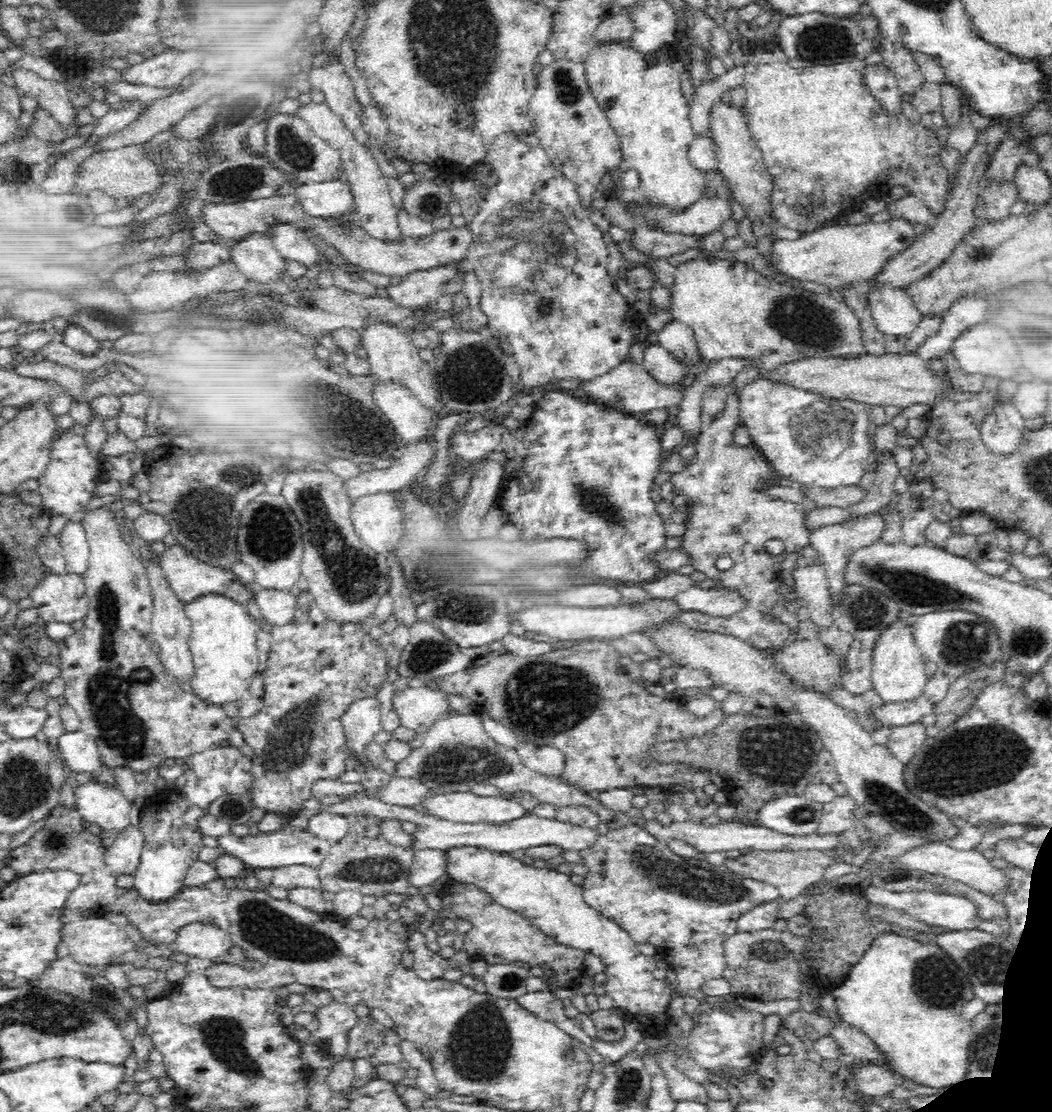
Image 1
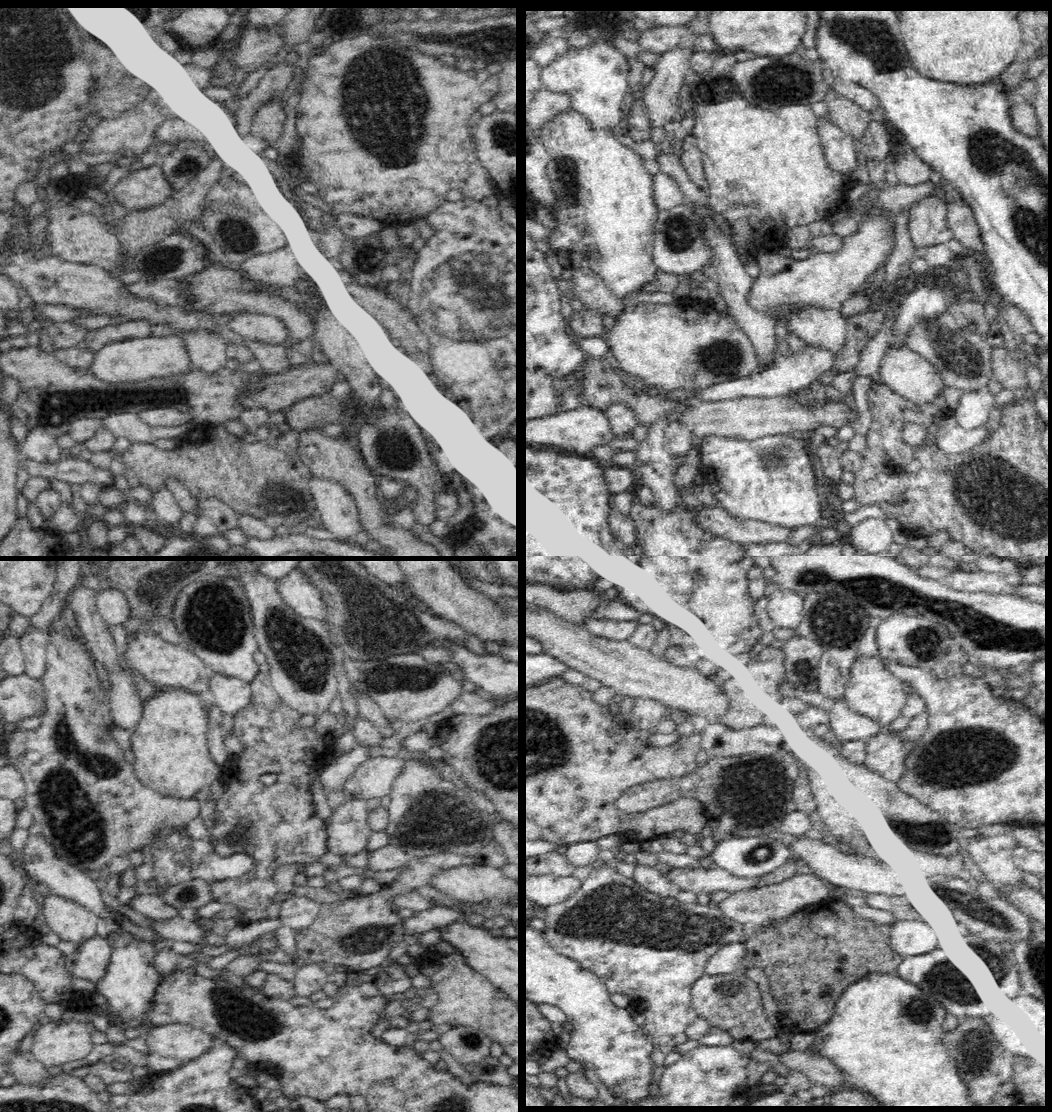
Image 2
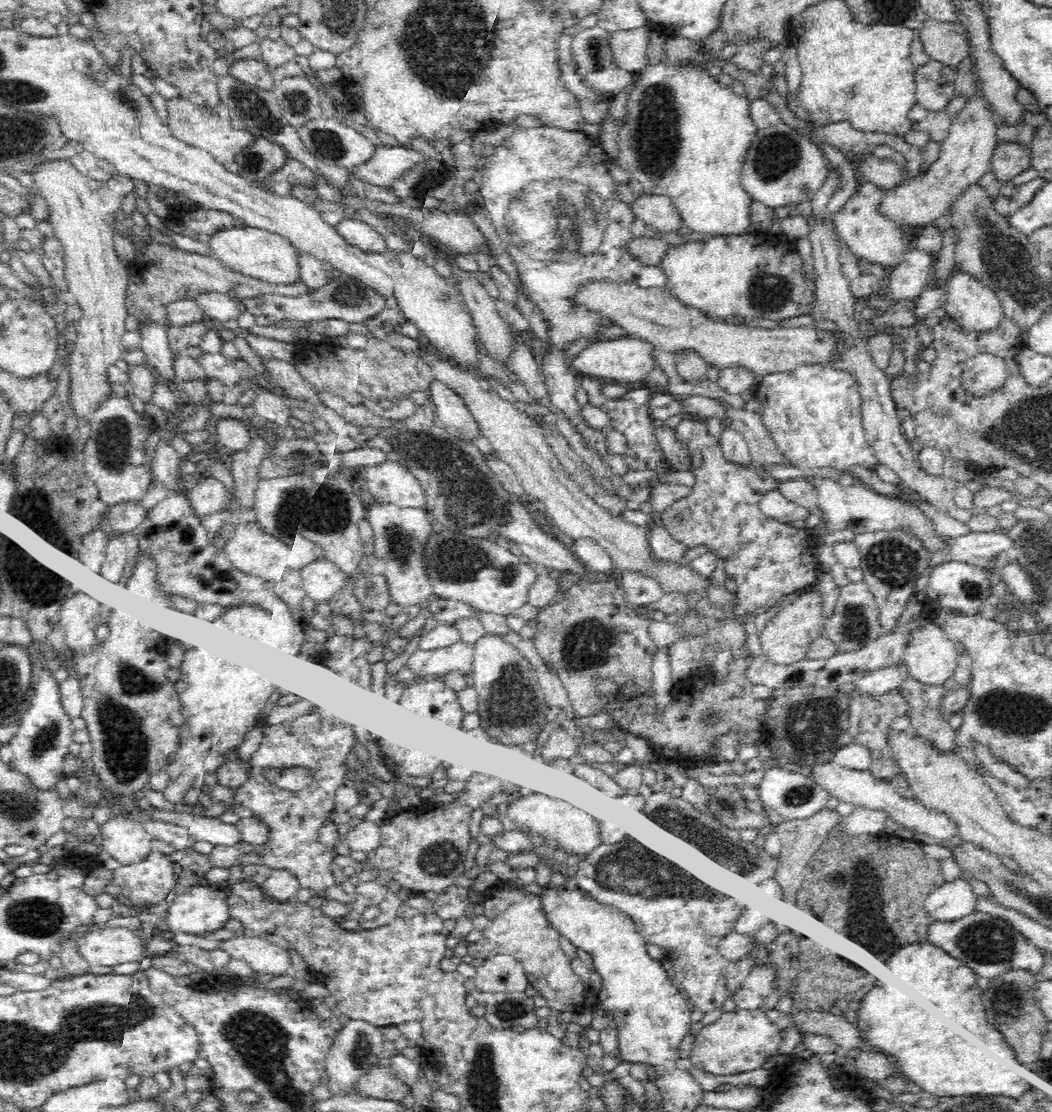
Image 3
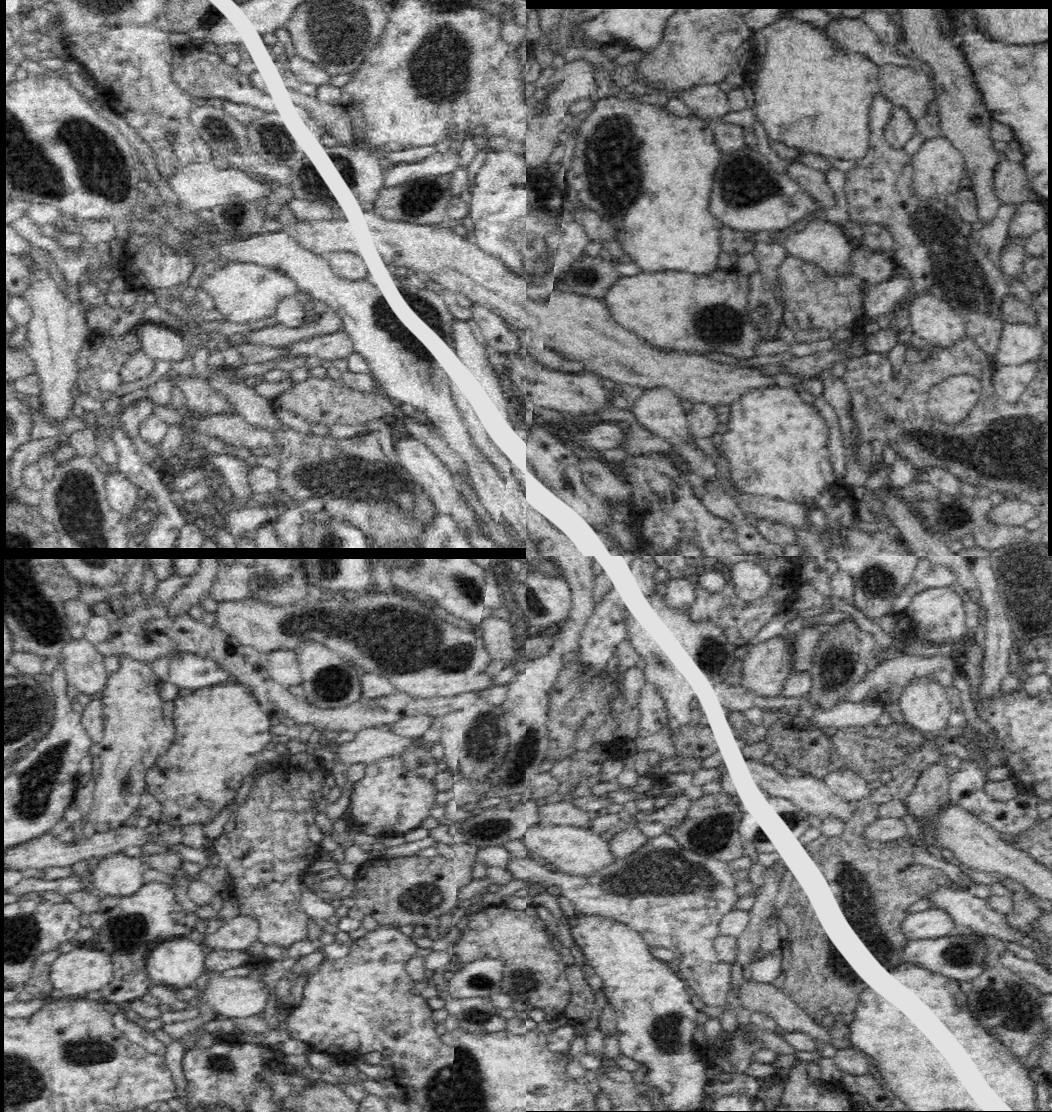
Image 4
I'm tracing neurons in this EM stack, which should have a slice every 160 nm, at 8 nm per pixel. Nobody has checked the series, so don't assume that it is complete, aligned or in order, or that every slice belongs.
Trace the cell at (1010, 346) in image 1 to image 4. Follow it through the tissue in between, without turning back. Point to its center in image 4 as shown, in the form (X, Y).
(934, 321)

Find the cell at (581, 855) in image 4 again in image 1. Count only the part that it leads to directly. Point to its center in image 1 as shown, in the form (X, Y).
(467, 808)

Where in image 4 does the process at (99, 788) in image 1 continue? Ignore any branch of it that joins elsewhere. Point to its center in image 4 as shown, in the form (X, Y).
(119, 875)

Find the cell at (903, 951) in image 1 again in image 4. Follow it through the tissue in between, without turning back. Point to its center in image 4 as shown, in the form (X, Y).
(908, 1030)

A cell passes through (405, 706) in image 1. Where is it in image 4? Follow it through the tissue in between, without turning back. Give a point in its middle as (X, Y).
(371, 745)

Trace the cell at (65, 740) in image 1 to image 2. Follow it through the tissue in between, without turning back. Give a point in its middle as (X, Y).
(42, 864)

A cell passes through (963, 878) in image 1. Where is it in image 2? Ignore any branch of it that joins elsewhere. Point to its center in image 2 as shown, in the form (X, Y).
(849, 871)

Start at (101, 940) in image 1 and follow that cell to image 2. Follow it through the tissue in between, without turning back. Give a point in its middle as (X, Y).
(55, 1045)

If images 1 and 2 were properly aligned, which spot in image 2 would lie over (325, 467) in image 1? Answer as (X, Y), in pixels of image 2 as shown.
(258, 541)

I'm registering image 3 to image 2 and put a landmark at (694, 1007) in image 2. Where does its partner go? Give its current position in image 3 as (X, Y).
(725, 963)

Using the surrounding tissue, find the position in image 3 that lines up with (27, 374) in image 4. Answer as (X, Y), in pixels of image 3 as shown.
(73, 309)

